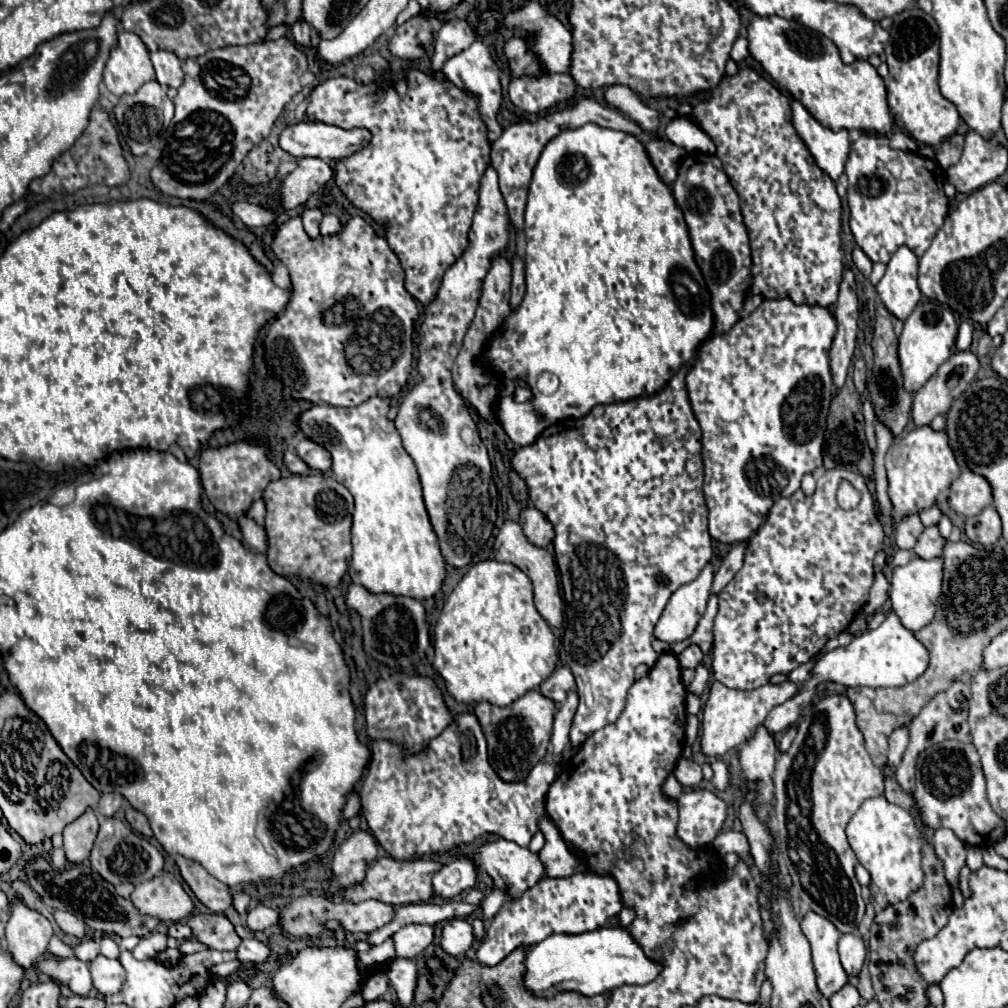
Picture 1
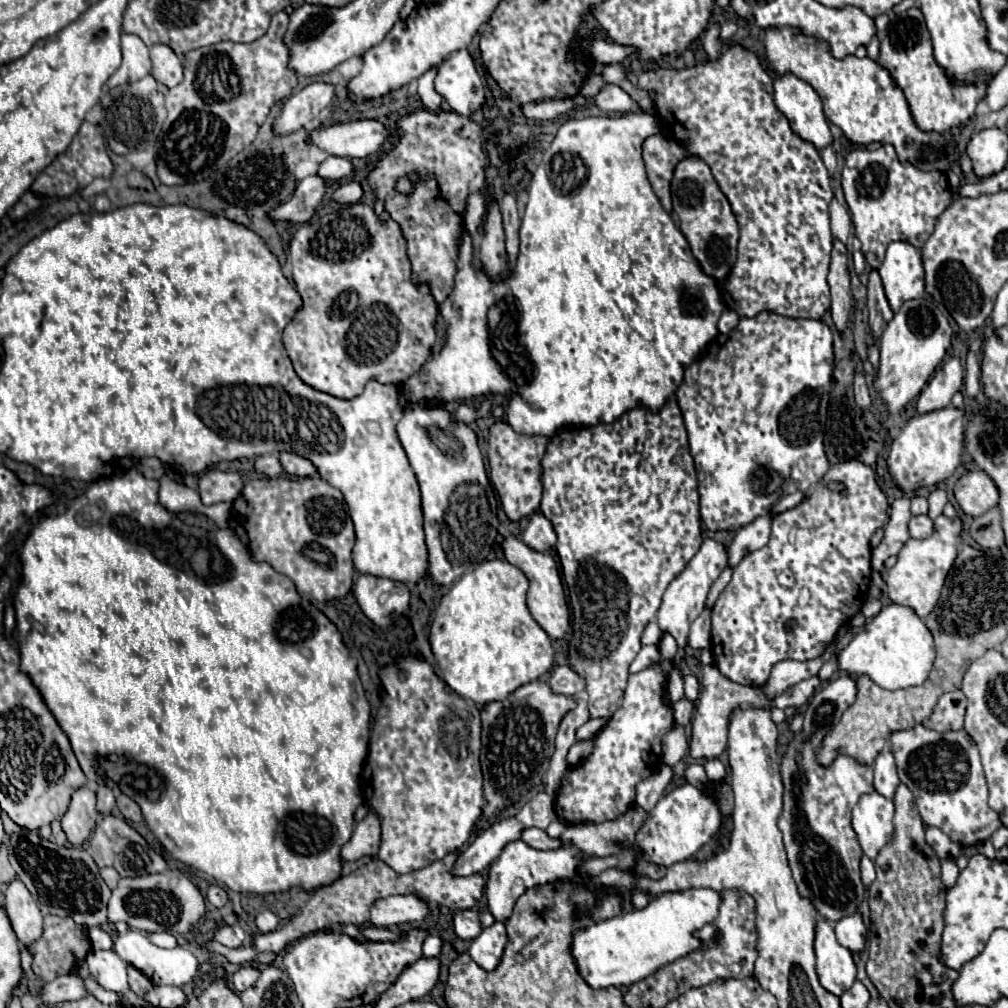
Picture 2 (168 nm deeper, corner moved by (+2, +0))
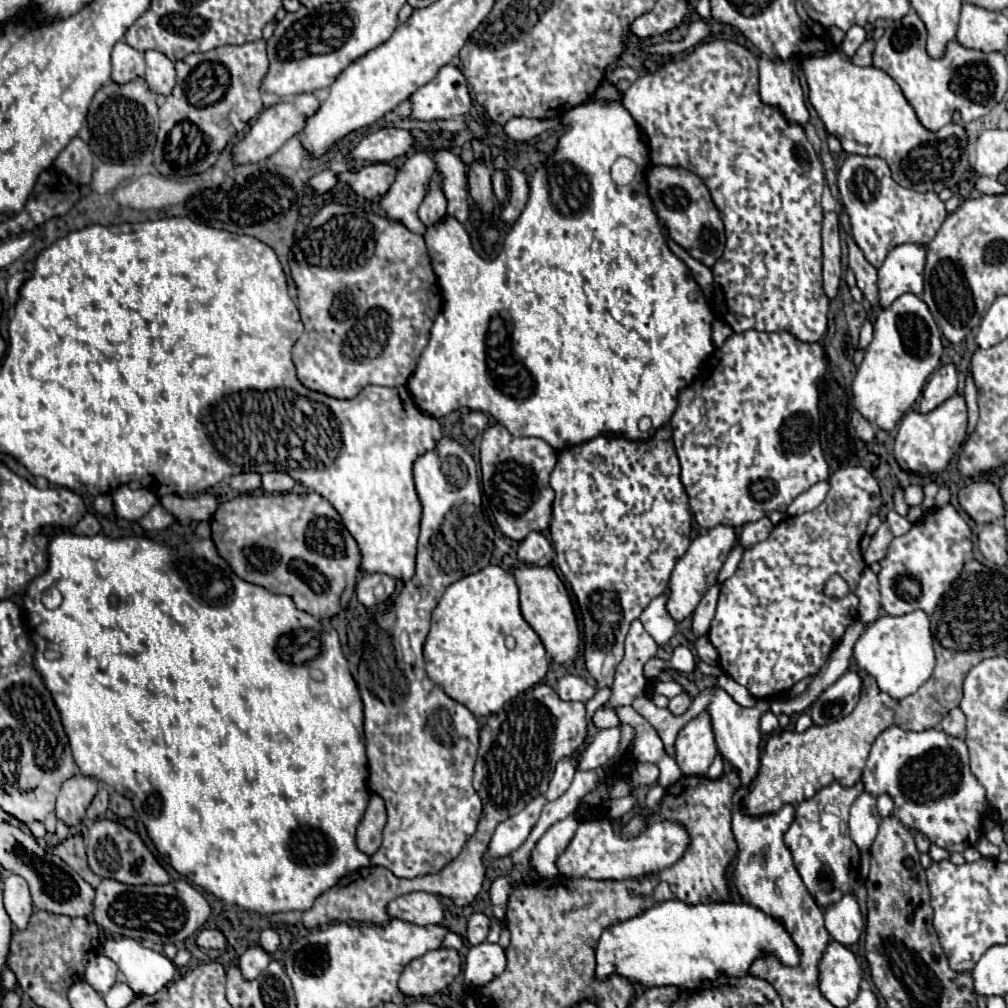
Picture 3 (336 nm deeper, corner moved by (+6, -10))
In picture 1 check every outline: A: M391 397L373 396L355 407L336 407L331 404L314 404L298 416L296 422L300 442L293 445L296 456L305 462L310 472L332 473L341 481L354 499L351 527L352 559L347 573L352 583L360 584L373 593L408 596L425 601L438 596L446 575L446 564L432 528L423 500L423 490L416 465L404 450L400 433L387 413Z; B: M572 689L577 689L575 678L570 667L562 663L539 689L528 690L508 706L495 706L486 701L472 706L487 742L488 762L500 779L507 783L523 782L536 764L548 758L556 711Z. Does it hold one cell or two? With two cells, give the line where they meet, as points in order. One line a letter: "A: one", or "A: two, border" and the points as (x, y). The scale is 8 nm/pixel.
A: two, border (301, 437), (310, 439), (323, 448), (331, 461), (331, 471)
B: two, border (539, 688), (544, 695), (551, 698), (558, 705)

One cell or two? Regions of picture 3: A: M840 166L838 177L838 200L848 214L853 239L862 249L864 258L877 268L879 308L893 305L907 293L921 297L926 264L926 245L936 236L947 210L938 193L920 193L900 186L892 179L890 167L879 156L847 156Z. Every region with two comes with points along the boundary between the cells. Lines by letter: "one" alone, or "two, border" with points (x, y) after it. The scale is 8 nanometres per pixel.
A: two, border (925, 245), (914, 241), (898, 244), (885, 256), (877, 269)

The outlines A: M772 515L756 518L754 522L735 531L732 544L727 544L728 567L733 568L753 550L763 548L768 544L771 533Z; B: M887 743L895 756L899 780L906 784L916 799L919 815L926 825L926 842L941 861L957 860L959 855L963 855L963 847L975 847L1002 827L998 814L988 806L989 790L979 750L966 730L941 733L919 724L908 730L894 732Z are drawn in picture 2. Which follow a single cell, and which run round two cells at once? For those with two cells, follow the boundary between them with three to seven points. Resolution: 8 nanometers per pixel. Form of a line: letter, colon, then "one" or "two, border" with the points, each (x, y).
A: one
B: two, border (926, 827), (939, 827), (962, 847)

